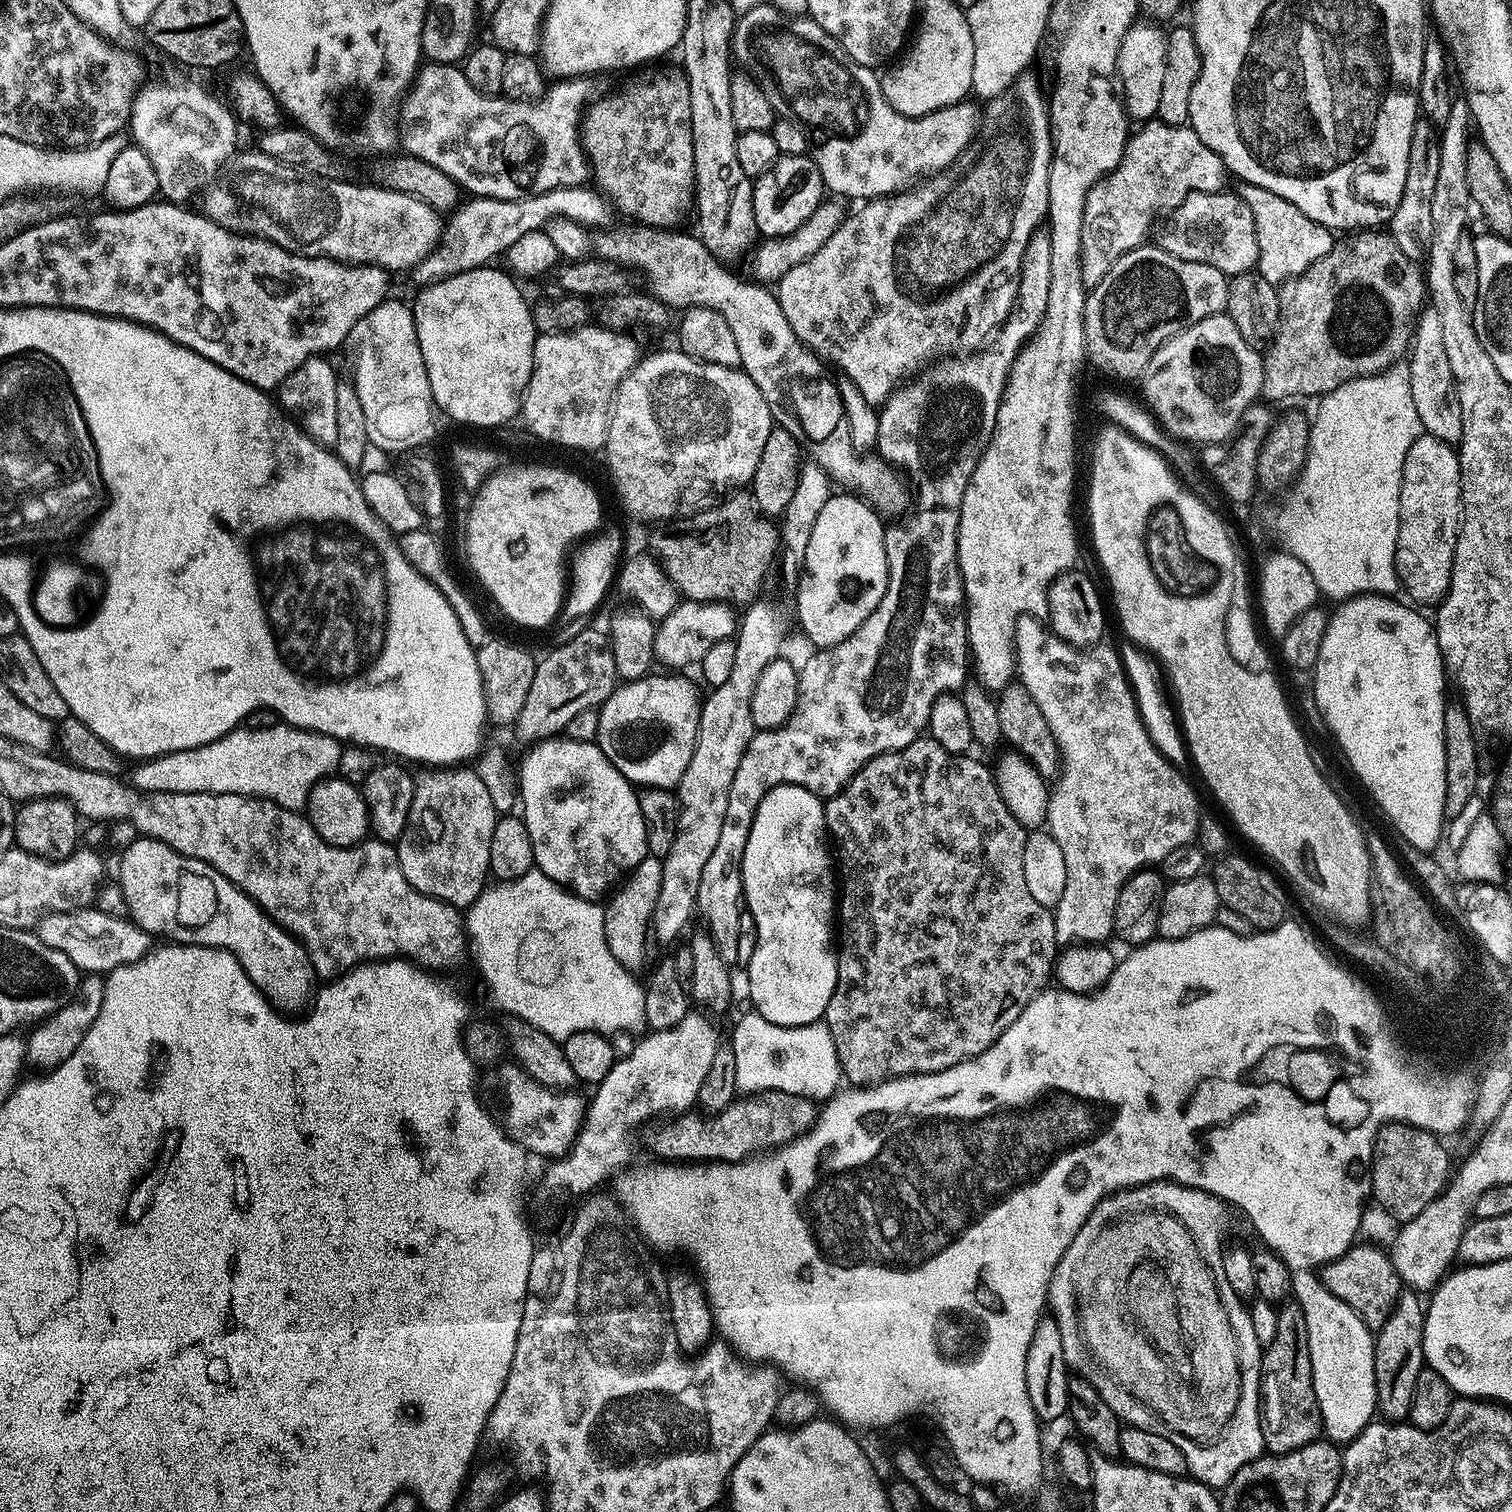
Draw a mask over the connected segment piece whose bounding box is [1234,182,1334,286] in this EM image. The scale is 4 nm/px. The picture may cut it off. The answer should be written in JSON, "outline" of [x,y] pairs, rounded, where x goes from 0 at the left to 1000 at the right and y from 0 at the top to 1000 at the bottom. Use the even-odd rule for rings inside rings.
{"outline":[[[822,120],[818,121],[816,124],[817,129],[827,136],[827,142],[829,142],[829,155],[832,155],[832,171],[831,177],[837,187],[845,189],[849,188],[853,184],[863,180],[872,171],[878,167],[882,161],[882,151],[869,147],[856,134],[851,134],[851,131],[845,131],[840,126],[835,123],[829,123]]]}

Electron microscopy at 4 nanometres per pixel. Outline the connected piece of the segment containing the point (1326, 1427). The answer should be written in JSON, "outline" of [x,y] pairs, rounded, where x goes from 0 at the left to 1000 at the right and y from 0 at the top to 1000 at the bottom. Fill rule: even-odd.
{"outline":[[[855,841],[854,857],[861,869],[864,869],[868,913],[875,949],[882,954],[895,952],[903,942],[908,941],[911,934],[908,882],[890,860],[876,851],[870,841]]]}

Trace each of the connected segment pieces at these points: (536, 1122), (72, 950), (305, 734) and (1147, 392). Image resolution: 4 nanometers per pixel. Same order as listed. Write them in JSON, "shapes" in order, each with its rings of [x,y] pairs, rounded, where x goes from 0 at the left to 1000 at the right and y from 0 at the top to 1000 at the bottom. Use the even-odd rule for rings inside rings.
{"shapes":[[[[341,702],[329,703],[317,712],[317,729],[326,741],[330,743],[334,751],[341,754],[347,762],[362,766],[370,766],[378,761],[381,751],[388,741],[388,728],[380,725],[380,722],[368,722],[357,717]]],[[[63,599],[51,601],[50,603],[33,603],[26,606],[22,616],[30,626],[44,631],[56,644],[74,644],[78,639],[95,635],[101,626],[101,620],[95,616],[87,608],[73,606]]],[[[187,478],[178,481],[159,480],[136,493],[110,497],[109,500],[92,505],[86,518],[92,524],[160,525],[198,536],[203,532],[204,523],[224,509],[226,494],[226,490],[220,487],[194,481]]],[[[812,208],[801,209],[795,210],[795,213],[782,217],[779,222],[774,222],[765,232],[763,237],[761,237],[755,253],[756,267],[774,289],[788,295],[809,294],[820,283],[820,278],[824,271],[834,264],[836,258],[836,236],[824,226],[824,224],[821,224],[821,221],[819,221],[819,216],[816,216]]]]}

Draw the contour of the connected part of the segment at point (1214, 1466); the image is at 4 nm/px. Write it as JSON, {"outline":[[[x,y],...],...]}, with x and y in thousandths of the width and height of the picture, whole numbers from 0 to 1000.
{"outline":[[[828,876],[827,876],[827,881],[825,881],[825,882],[824,880],[817,880],[817,882],[820,884],[817,889],[819,889],[819,899],[820,899],[820,903],[821,903],[823,923],[821,923],[820,933],[817,934],[816,940],[811,946],[812,951],[808,952],[802,959],[792,959],[787,954],[784,954],[783,951],[779,951],[779,950],[774,950],[774,951],[774,954],[776,954],[776,956],[779,956],[779,959],[782,959],[786,972],[790,972],[790,978],[793,979],[794,981],[798,981],[802,985],[809,985],[812,979],[816,978],[816,975],[819,972],[821,972],[823,968],[831,966],[837,960],[835,946],[833,945],[833,935],[835,933],[833,897],[835,896],[835,890],[832,888],[832,885],[829,885],[829,877]]]}

